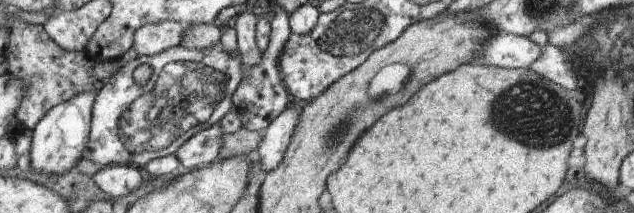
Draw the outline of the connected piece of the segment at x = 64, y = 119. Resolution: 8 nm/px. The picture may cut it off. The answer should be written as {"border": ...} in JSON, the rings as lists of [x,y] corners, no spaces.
{"border":[[[98,92],[81,93],[70,101],[53,107],[37,126],[32,129],[30,145],[30,170],[46,175],[62,176],[83,159],[82,154],[89,143],[92,130],[93,103]]]}

